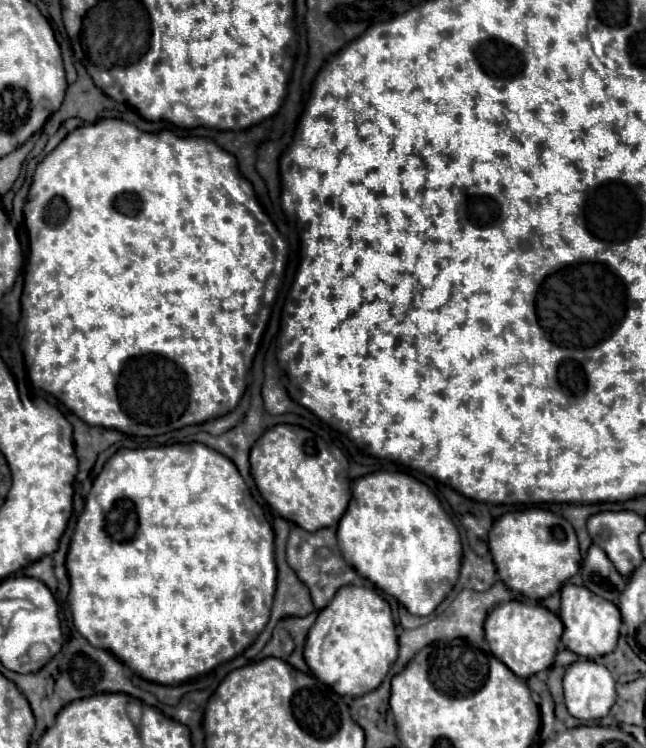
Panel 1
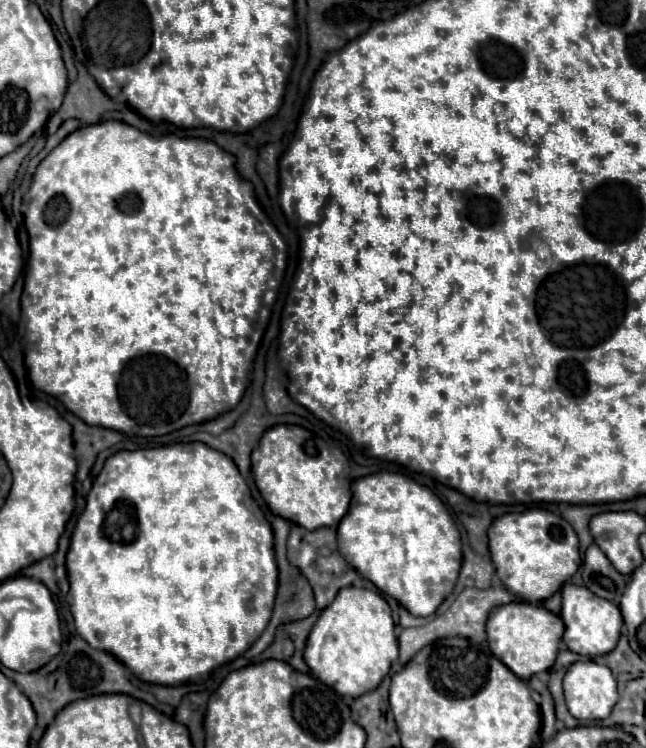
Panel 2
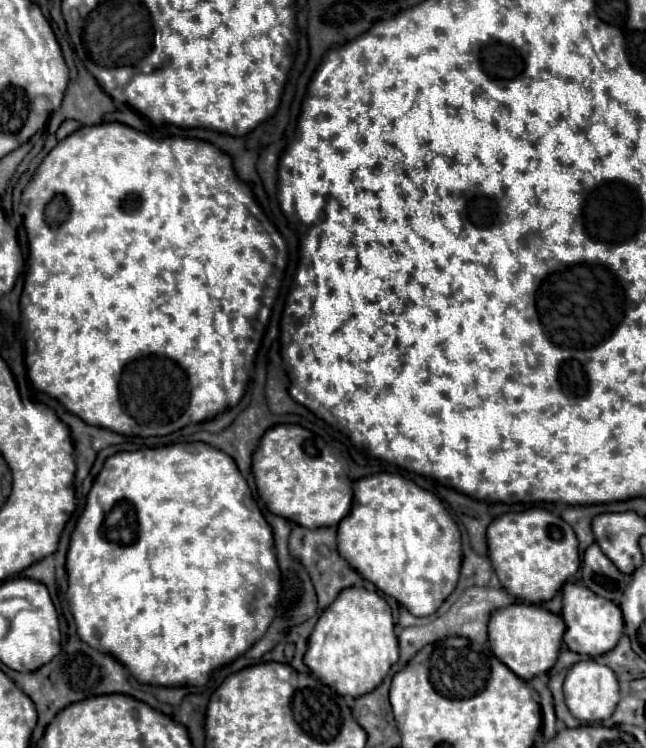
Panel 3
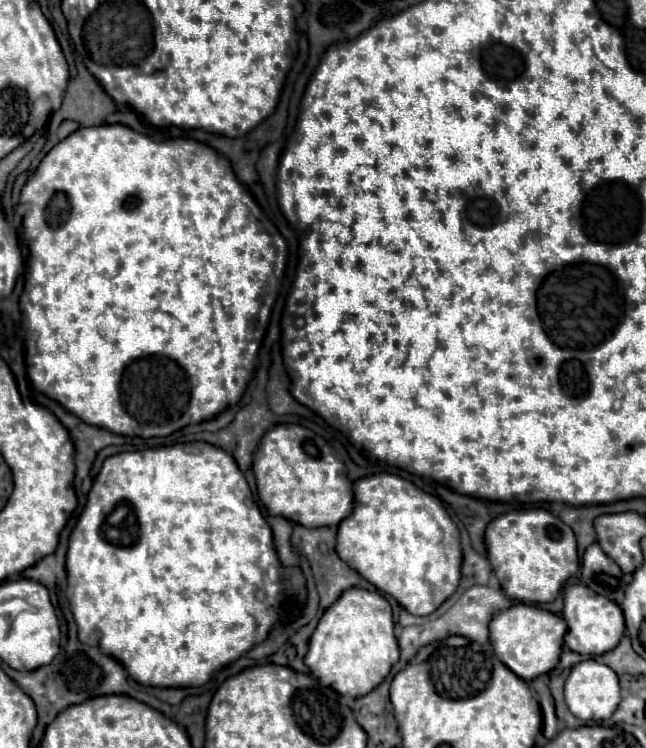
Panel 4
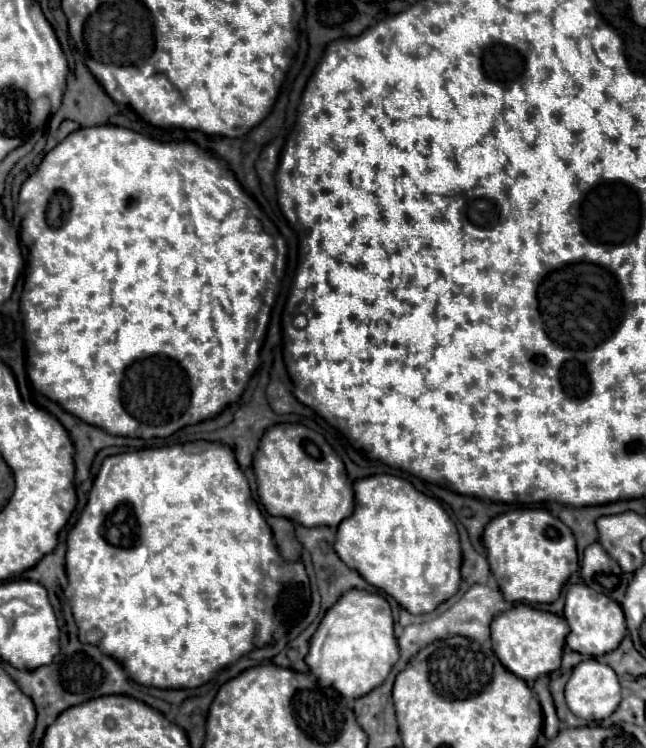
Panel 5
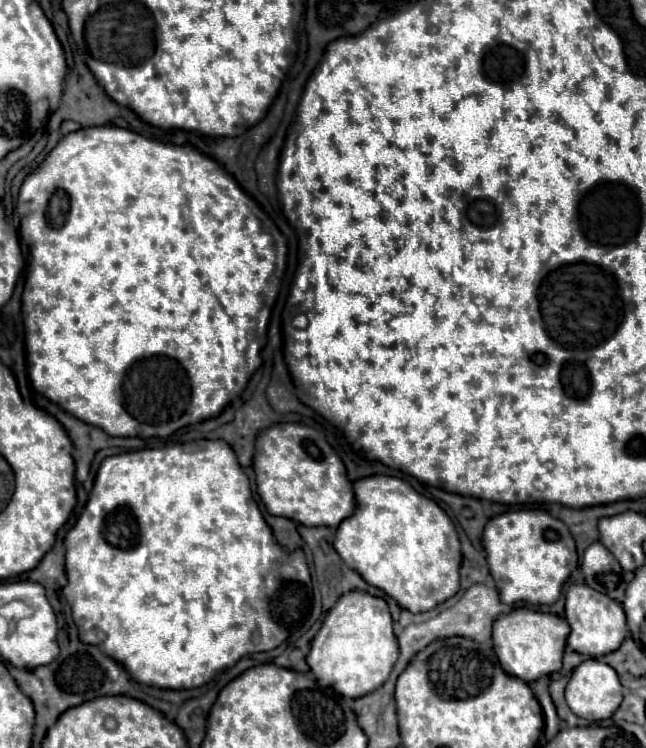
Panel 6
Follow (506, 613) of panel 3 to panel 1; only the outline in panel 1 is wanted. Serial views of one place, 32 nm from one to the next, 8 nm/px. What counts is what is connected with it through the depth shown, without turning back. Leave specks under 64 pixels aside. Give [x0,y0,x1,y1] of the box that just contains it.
[484,600,564,680]

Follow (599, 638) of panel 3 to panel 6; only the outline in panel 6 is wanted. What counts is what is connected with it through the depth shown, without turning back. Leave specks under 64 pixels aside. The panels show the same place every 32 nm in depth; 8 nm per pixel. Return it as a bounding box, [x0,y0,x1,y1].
[566,584,628,658]

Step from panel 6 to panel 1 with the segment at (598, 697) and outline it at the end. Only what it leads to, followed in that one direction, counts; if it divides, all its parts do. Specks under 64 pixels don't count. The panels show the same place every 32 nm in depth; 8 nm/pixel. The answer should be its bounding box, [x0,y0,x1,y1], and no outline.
[564,662,616,720]

